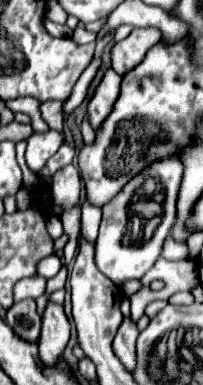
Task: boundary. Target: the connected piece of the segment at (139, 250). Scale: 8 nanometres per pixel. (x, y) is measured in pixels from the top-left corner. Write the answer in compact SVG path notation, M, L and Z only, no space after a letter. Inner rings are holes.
M178 158L158 162L156 166L144 170L144 174L138 174L136 178L132 178L132 182L128 182L128 186L124 186L124 190L114 198L114 202L108 202L108 206L102 208L102 224L100 224L100 234L98 234L98 240L96 240L96 266L118 288L120 288L120 284L124 280L130 280L130 278L140 280L154 266L154 262L160 258L164 240L166 240L166 236L170 234L170 230L172 230L172 226L176 222L176 202L178 202L182 174L184 174L184 166L182 166L182 162ZM146 176L158 178L160 184L162 184L162 190L164 190L164 202L162 202L164 214L160 216L160 222L156 224L156 228L152 230L150 236L144 234L144 232L148 232L146 230L146 226L148 226L146 220L136 222L136 220L130 218L132 198L144 186Z

